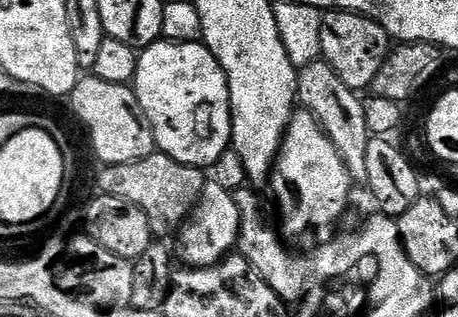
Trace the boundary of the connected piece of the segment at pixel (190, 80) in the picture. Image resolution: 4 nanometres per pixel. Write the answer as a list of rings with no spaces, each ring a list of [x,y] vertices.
[[[163,39],[139,50],[136,98],[152,128],[157,150],[178,163],[211,167],[232,143],[232,108],[228,80],[212,52],[200,41],[174,43]]]

